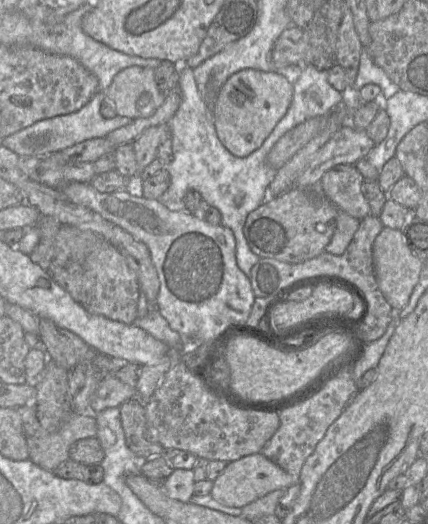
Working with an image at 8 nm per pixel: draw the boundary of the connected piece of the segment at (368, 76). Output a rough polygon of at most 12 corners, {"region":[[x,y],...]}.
{"region":[[363,47],[354,88],[381,88],[380,100],[401,90]]}

